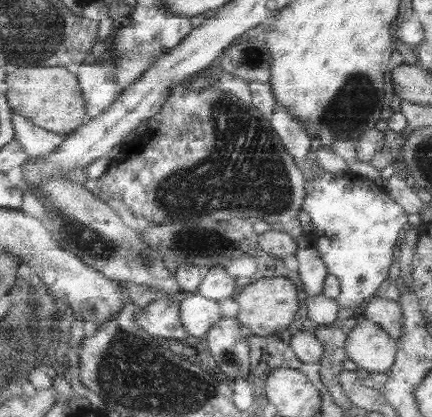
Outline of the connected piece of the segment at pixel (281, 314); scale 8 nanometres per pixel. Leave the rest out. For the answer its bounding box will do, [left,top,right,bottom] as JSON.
[235,277,300,337]

